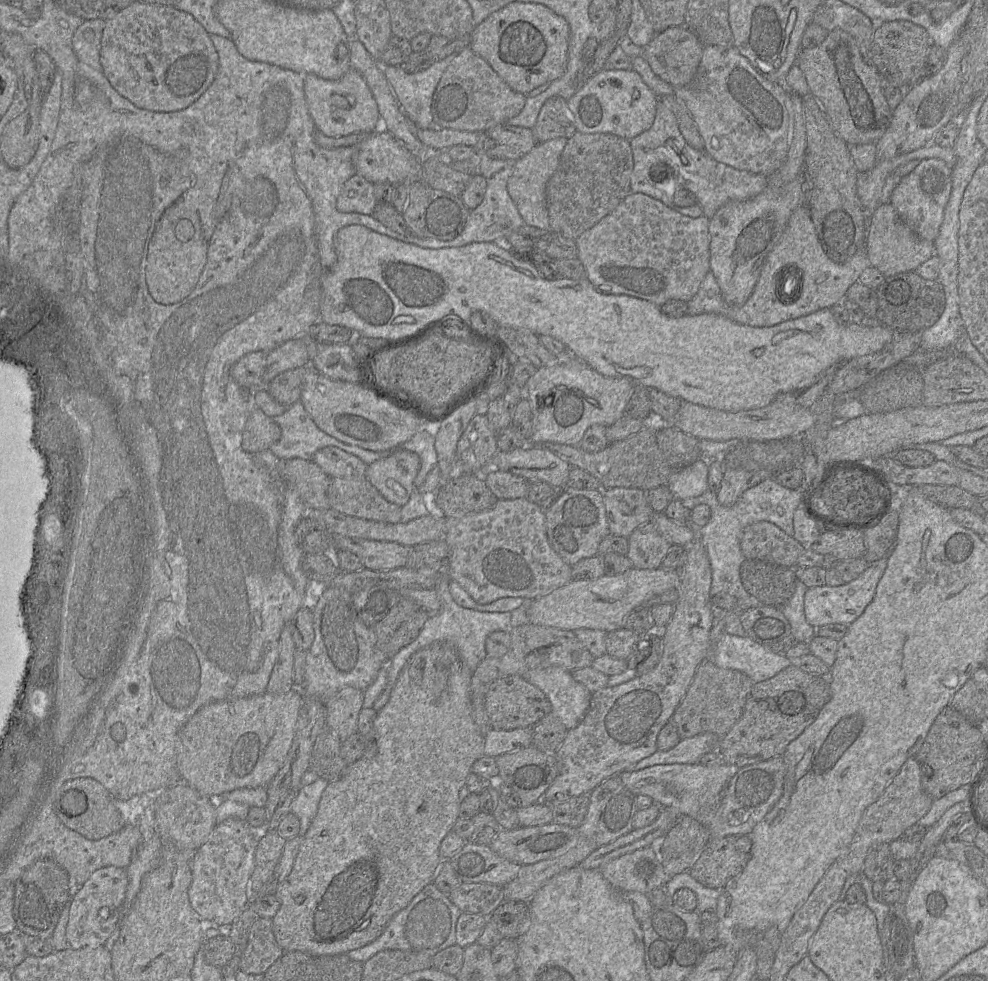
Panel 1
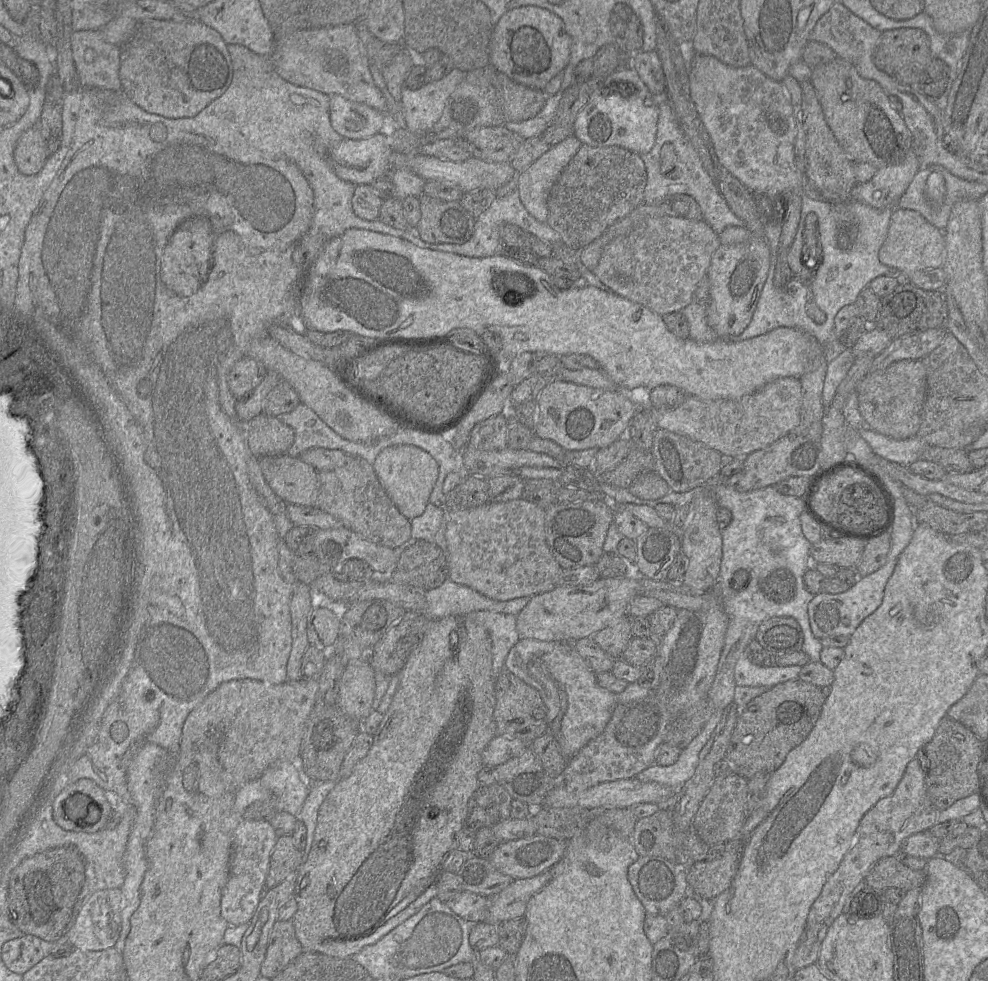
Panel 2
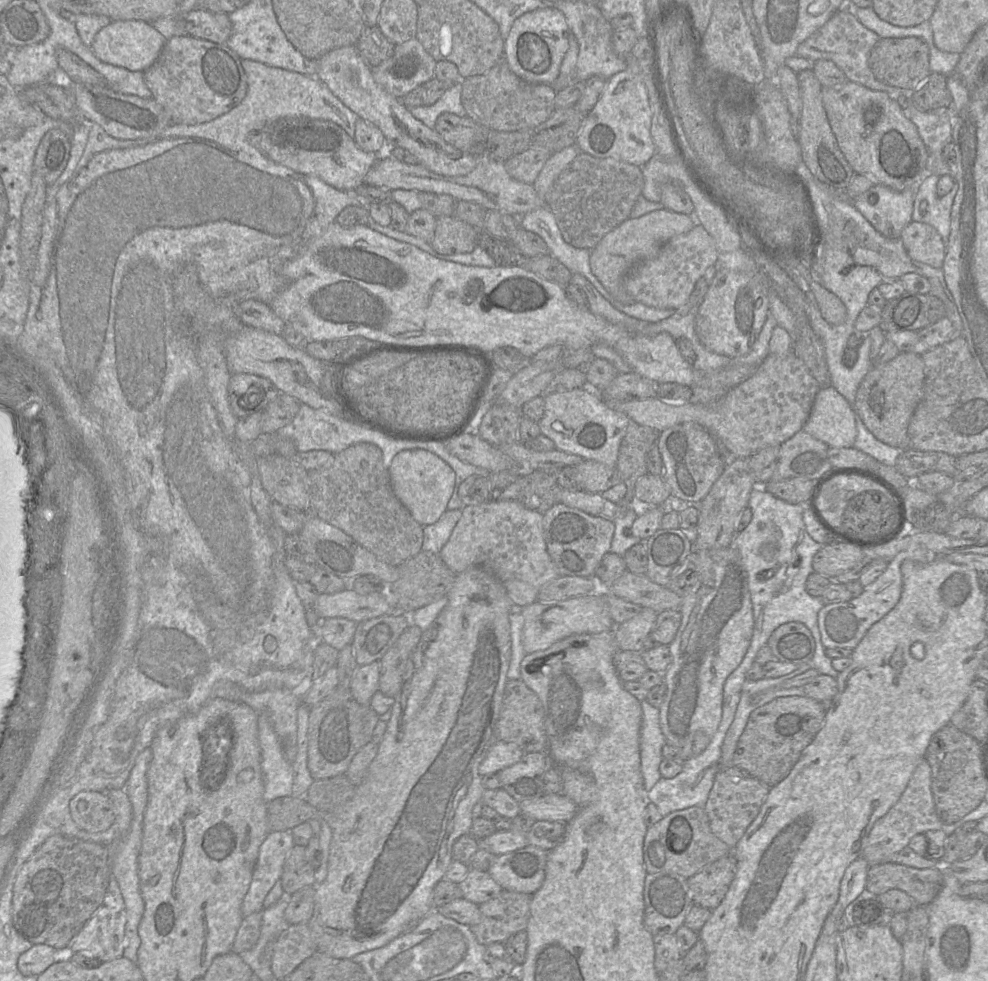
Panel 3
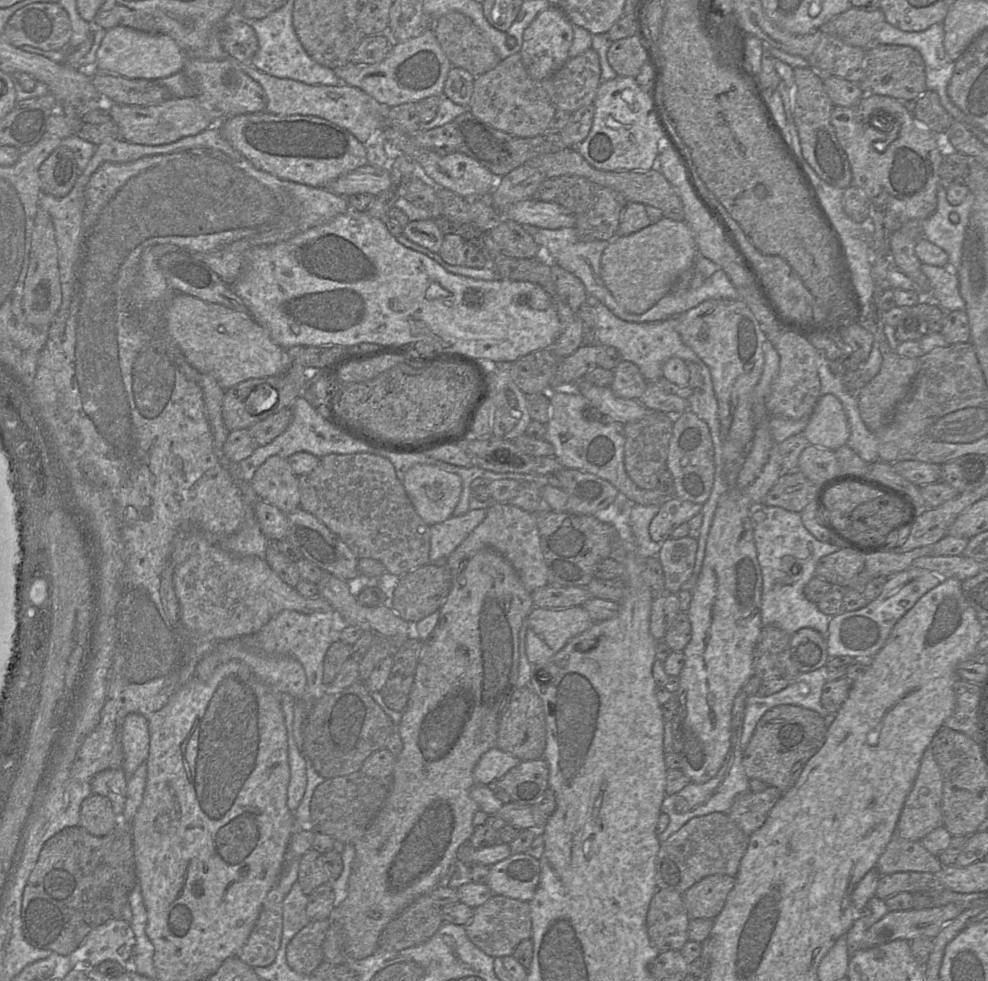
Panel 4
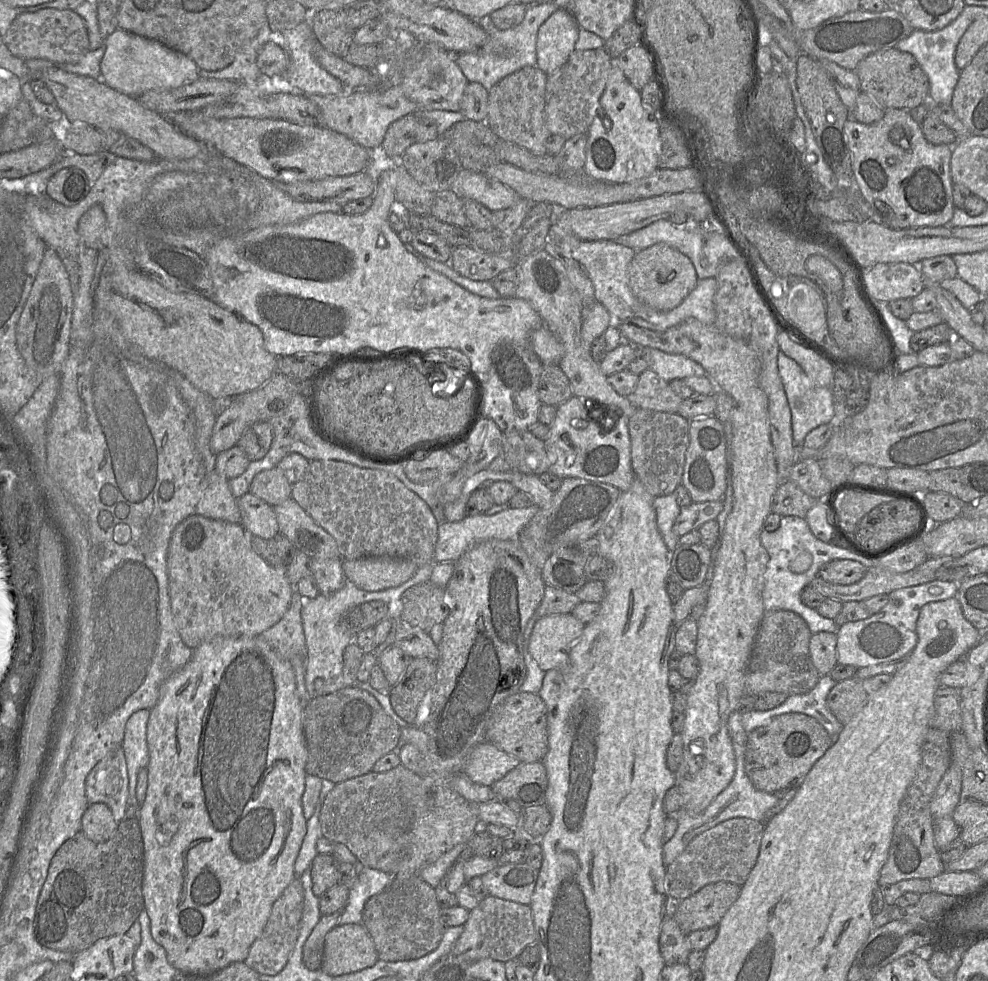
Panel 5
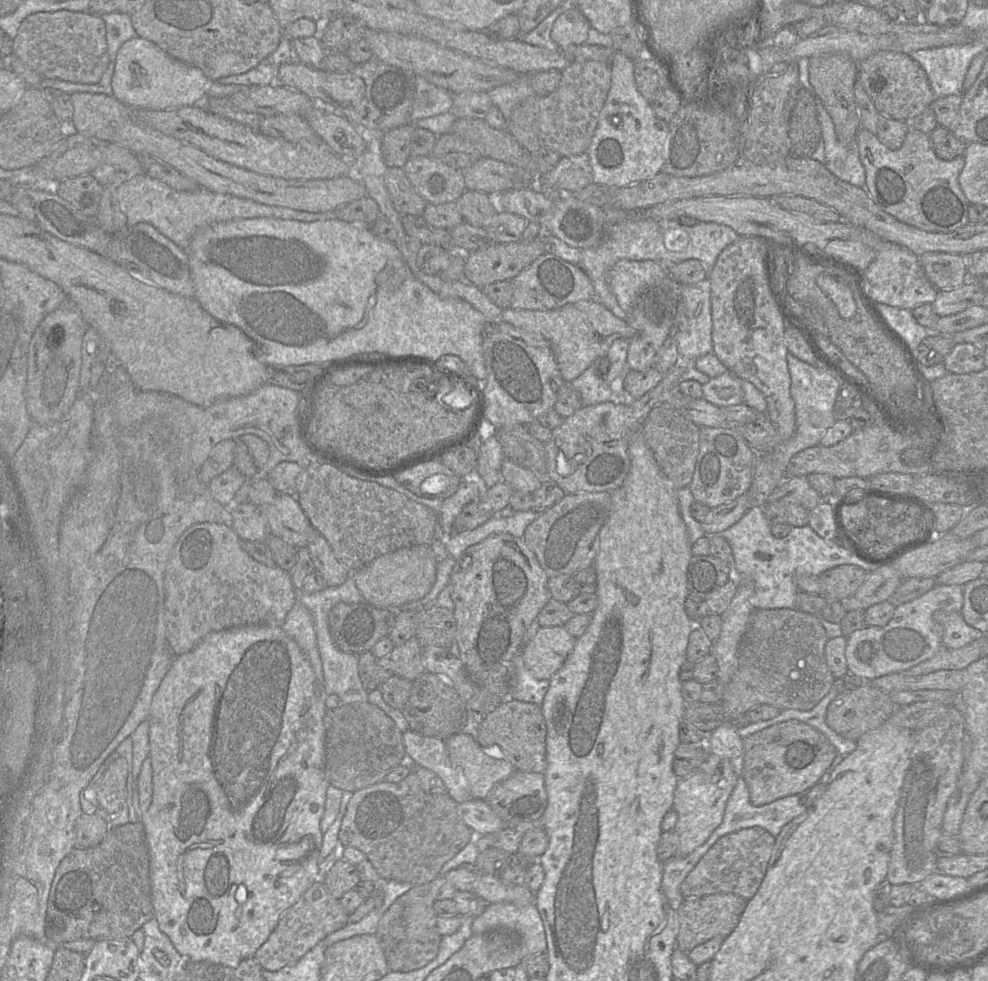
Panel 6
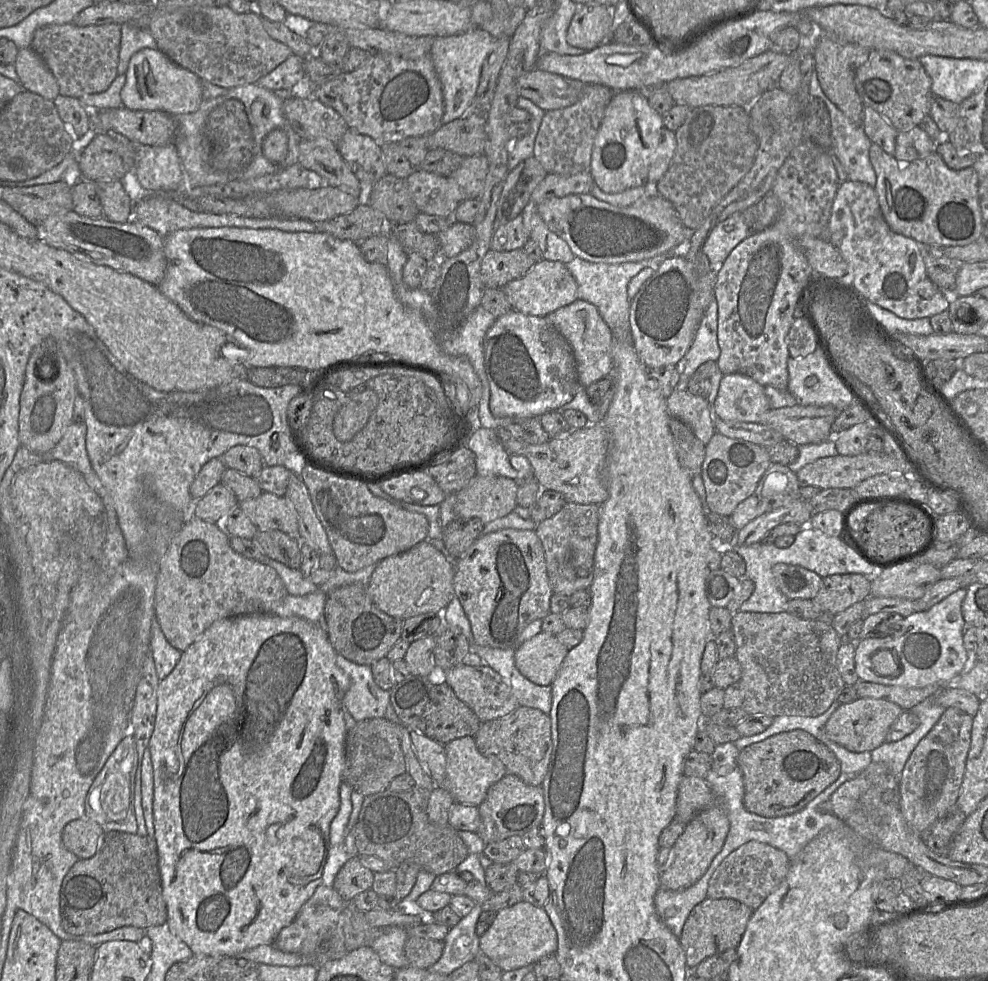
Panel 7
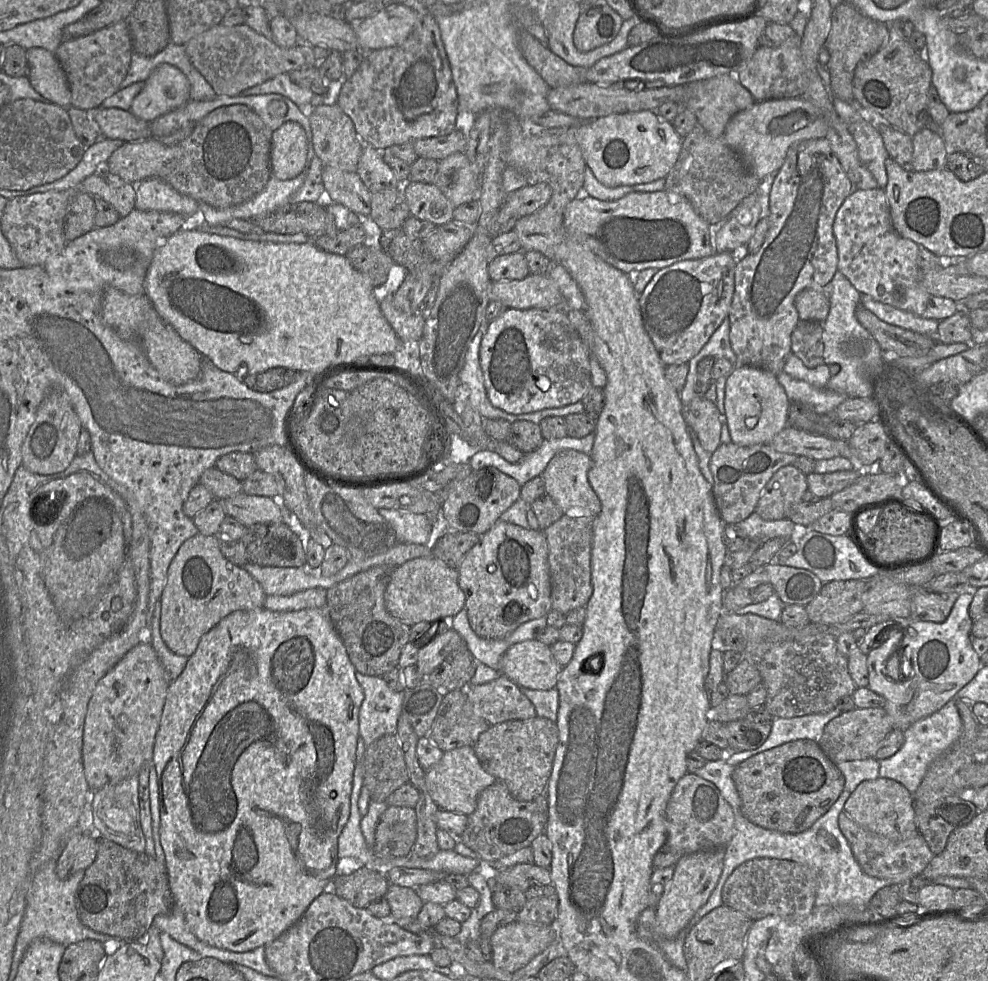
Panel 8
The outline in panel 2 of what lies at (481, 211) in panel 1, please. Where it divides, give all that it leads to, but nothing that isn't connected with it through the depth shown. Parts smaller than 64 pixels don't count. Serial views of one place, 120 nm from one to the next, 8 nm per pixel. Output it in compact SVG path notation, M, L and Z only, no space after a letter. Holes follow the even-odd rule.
M516 178L496 190L497 195L490 207L475 220L474 231L471 238L461 245L456 244L429 244L422 241L424 247L435 252L452 253L466 257L484 258L498 255L506 249L500 238L500 228L505 224L513 224L520 227L527 234L536 236L551 245L561 242L560 235L555 232L548 223L536 220L523 206L516 190Z

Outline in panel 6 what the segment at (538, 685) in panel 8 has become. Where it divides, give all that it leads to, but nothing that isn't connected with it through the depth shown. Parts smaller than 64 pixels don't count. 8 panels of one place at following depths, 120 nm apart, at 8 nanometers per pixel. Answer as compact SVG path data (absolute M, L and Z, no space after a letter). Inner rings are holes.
M563 626L540 627L535 636L524 644L520 655L525 666L537 679L548 679L562 667L567 656L570 654L576 639L571 636Z

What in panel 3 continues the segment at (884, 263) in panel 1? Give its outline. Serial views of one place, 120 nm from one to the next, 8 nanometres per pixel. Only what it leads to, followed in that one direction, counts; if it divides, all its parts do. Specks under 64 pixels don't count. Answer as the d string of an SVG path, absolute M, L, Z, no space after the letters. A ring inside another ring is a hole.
M911 221L903 229L900 240L911 259L942 269L946 255L945 243L934 227Z

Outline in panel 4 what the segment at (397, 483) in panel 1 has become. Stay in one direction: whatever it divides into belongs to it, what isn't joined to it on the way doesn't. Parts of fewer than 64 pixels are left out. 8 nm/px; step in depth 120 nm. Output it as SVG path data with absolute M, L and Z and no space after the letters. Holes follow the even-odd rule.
M431 464L413 465L406 471L402 484L415 511L428 526L450 518L462 492L462 479L457 474Z

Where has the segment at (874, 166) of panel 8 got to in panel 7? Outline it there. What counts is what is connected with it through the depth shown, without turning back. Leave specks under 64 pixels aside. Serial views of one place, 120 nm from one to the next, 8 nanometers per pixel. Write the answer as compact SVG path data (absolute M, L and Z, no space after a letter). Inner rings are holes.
M813 67L811 72L809 93L811 96L820 98L825 104L830 116L830 132L831 132L831 150L838 158L840 164L844 168L847 179L850 181L858 181L874 187L876 184L876 173L870 162L869 150L872 141L866 135L862 124L853 123L834 103L832 103L824 94L818 77Z

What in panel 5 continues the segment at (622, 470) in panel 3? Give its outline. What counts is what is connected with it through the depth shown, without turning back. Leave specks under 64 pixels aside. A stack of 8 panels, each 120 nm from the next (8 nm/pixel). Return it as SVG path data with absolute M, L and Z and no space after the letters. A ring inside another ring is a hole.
M636 409L629 420L632 471L654 498L670 495L682 485L685 454L689 446L689 421L679 414L646 409Z

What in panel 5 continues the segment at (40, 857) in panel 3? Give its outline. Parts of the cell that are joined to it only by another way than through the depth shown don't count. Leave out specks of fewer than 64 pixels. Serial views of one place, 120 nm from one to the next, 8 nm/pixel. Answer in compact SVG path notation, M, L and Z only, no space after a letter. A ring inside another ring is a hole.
M138 814L118 822L115 834L103 842L92 841L80 831L51 860L37 903L36 940L49 949L79 953L101 938L126 933L145 908L143 875Z

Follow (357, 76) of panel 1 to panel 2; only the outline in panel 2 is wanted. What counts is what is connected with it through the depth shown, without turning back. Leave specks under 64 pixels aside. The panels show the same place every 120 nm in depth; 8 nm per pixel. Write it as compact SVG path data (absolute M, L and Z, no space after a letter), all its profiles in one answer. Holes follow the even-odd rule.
M340 95L330 96L330 123L343 139L362 140L383 133L385 115L374 108L350 101Z

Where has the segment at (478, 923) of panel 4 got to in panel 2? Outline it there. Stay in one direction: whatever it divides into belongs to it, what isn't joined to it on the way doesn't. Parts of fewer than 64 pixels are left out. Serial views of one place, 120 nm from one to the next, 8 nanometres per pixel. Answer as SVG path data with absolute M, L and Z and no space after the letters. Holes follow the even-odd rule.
M549 869L532 878L514 880L507 888L489 898L488 915L484 922L497 926L503 921L524 917L530 901L552 877Z

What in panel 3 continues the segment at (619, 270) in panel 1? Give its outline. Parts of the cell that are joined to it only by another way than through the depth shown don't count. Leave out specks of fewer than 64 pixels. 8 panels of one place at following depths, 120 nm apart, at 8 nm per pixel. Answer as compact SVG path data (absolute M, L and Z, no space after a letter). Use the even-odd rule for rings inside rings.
M696 224L689 232L677 235L665 243L659 253L652 259L636 265L625 277L624 288L634 301L659 309L678 309L690 296L697 280L706 269L715 265L719 251L714 238L701 224Z

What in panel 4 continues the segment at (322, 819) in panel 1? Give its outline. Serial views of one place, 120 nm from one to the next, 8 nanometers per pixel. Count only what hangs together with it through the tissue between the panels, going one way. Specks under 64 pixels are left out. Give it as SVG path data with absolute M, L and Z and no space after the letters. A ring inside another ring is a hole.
M482 549L461 563L458 569L451 570L452 587L439 609L439 621L430 635L423 641L421 655L416 667L415 678L409 695L406 709L402 713L401 722L397 726L403 741L403 749L396 757L396 764L391 776L391 786L385 804L365 834L353 845L355 858L348 880L347 897L334 908L331 922L338 922L344 930L344 950L346 961L364 959L378 950L378 940L384 928L408 905L422 895L431 893L439 886L450 866L457 860L458 848L470 840L474 830L473 818L480 810L479 805L471 797L470 790L476 784L473 770L479 759L490 749L497 746L500 719L506 710L513 691L516 689L519 666L519 630L533 609L533 600L523 586L512 565L499 553L491 549Z

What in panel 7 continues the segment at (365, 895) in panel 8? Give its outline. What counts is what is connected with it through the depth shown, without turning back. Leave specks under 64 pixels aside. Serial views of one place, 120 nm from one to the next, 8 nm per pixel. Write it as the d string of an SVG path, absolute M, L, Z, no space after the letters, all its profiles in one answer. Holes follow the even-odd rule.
M358 858L347 861L337 873L333 889L347 901L358 894L372 889L374 873L364 867Z

